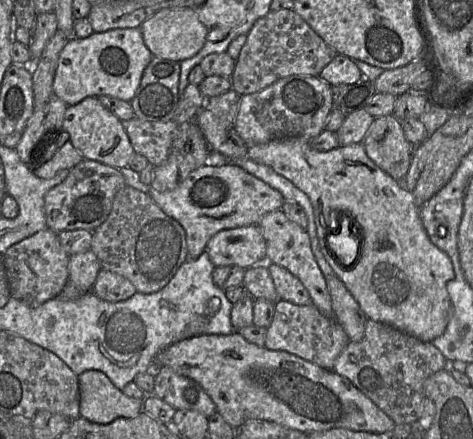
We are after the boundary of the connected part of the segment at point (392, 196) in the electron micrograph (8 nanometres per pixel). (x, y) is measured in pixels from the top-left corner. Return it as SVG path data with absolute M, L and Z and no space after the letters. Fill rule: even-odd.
M294 137L249 146L247 156L256 163L271 167L308 195L320 250L368 320L393 326L424 342L432 342L444 333L451 312L447 284L455 277L452 261L427 235L420 218L422 206L417 206L413 195L367 156L362 143L316 151L310 147L309 139ZM343 228L352 233L357 244L357 252L350 259L336 250L337 259L331 254L330 244L334 245L334 235Z

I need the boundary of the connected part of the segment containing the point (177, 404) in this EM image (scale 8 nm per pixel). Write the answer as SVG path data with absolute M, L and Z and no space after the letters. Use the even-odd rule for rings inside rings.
M167 366L157 370L153 395L176 410L195 410L207 418L217 412L215 403L200 384Z

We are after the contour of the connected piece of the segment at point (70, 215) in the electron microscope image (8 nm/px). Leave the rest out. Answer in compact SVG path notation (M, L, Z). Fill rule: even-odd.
M83 159L60 184L46 193L44 208L47 227L56 233L78 229L94 231L107 219L115 195L125 186L125 178L119 169Z

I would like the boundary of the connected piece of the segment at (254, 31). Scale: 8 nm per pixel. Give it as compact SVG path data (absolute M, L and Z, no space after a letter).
M293 9L269 11L247 34L230 78L231 89L242 96L259 92L291 75L319 76L337 54Z

